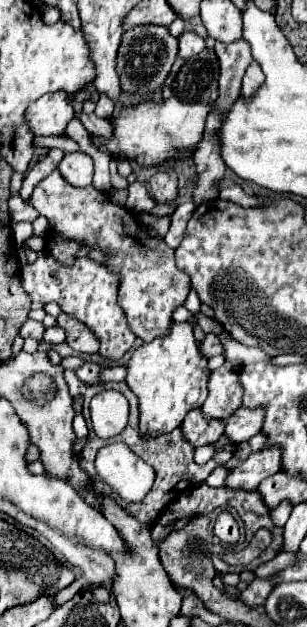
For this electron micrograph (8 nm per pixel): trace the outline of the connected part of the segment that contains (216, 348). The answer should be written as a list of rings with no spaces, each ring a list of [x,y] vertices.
[[[212,331],[206,333],[206,339],[202,341],[202,355],[206,357],[214,357],[214,355],[222,355],[224,347],[222,347],[222,339]]]

